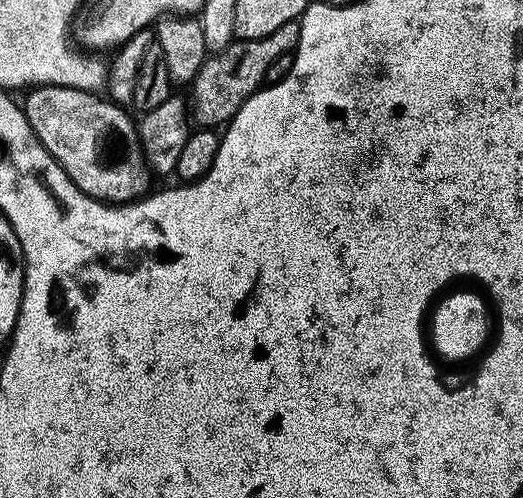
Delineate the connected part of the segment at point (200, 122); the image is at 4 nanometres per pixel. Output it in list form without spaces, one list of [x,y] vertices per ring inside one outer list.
[[[297,23],[280,26],[276,34],[255,40],[235,39],[223,52],[216,51],[209,57],[192,83],[192,120],[199,129],[218,130],[229,125],[234,115],[267,83],[266,76],[279,59],[297,53],[301,27]]]

